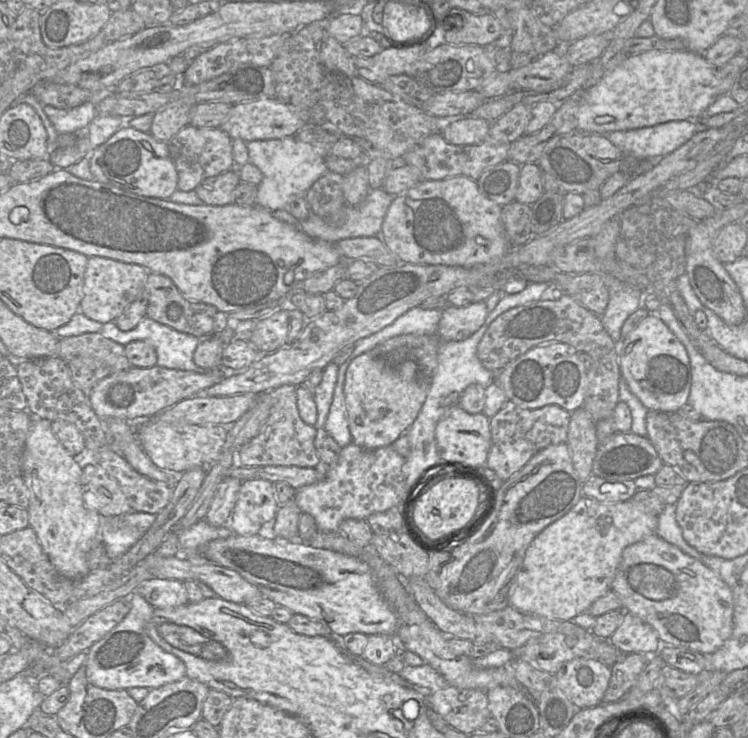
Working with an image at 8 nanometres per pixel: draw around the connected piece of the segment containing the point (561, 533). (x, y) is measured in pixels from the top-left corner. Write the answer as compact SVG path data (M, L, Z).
M583 496L569 512L551 523L533 539L509 590L509 606L525 614L550 620L571 621L586 612L594 601L611 591L623 550L656 534L657 524L657 516L631 500L600 503Z

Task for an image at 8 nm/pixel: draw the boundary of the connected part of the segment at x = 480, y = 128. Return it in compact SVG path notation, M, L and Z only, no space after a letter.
M463 116L451 121L440 134L451 144L479 145L486 141L490 125L485 119Z

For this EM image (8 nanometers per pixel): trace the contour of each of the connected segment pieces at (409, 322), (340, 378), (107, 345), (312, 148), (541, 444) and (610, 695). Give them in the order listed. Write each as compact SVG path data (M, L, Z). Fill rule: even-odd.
M414 307L398 317L390 325L372 335L362 338L362 340L369 339L374 336L384 337L383 339L379 339L380 344L390 338L403 334L434 336L437 333L441 313L442 310L440 309L424 309L421 307Z
M351 355L342 365L339 366L332 403L324 425L324 429L332 436L341 448L346 447L352 442L352 437L350 436L349 430L346 428L348 421L345 421L345 416L342 416L343 410L346 406L344 381L346 370L351 363L350 358Z
M100 332L84 333L79 336L59 339L56 356L67 362L74 357L91 358L101 361L103 364L108 365L111 369L113 369L113 374L132 367L125 355L124 346L104 337L100 334Z
M295 135L278 139L247 142L249 162L263 175L258 186L256 205L269 211L284 210L294 199L305 196L307 190L327 171L325 158L330 153L330 143L304 143Z
M507 400L490 418L491 446L485 466L505 481L521 470L540 450L549 445L566 443L571 413L557 405L535 409L521 408Z
M640 653L624 654L611 667L611 678L601 704L612 703L624 697L644 670L648 657Z

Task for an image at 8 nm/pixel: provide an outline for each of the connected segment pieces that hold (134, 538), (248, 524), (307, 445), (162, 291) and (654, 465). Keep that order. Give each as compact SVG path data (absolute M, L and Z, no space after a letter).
M130 512L116 517L102 517L100 542L111 561L127 553L155 522L155 514Z
M263 479L242 481L229 528L241 536L258 534L264 524L275 518L279 507L273 483Z
M286 384L279 386L271 391L265 392L270 393L273 397L273 406L271 408L269 417L264 422L264 424L261 426L258 434L253 437L251 440L246 442L244 445L241 446L237 453L237 464L241 466L297 466L302 468L316 468L321 466L321 461L317 455L315 446L314 446L314 439L316 437L317 429L315 426L310 426L306 424L300 417L298 407L297 407L297 387L295 385Z
M149 273L145 283L145 292L148 294L146 317L179 332L203 339L209 336L219 336L219 333L229 326L228 313L209 304L187 300L173 281L165 275Z
M617 432L598 444L592 475L635 480L656 474L663 464L646 436Z

